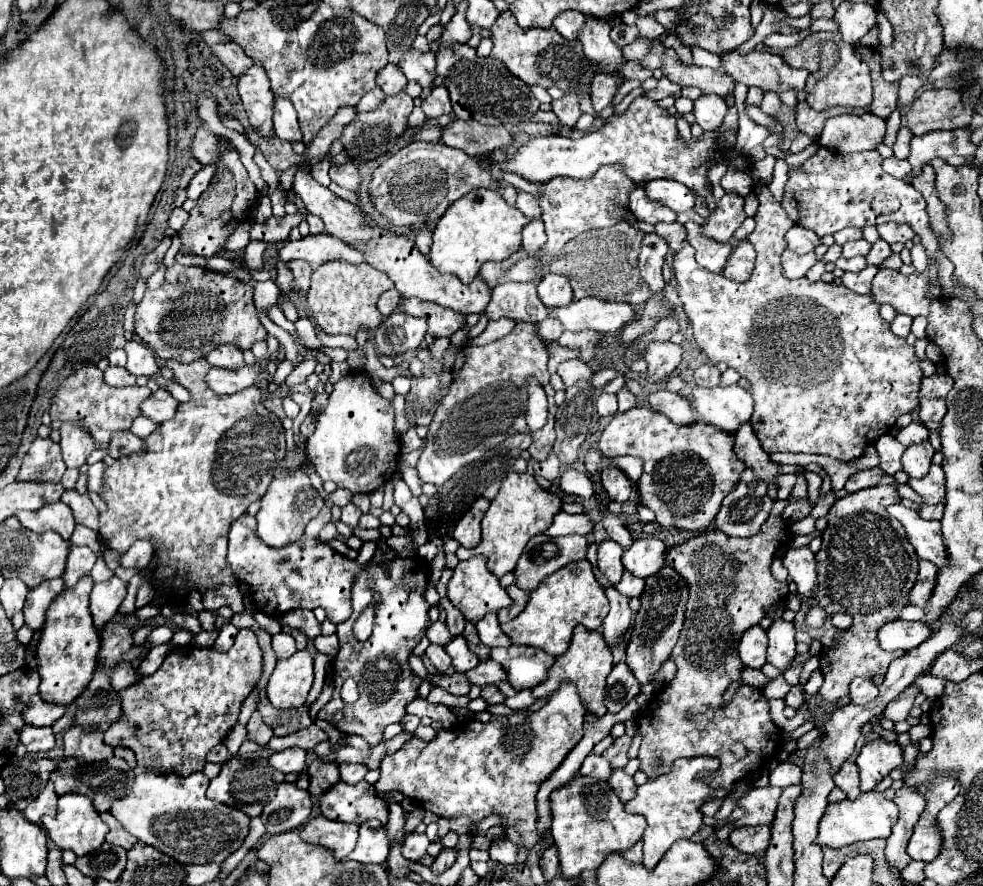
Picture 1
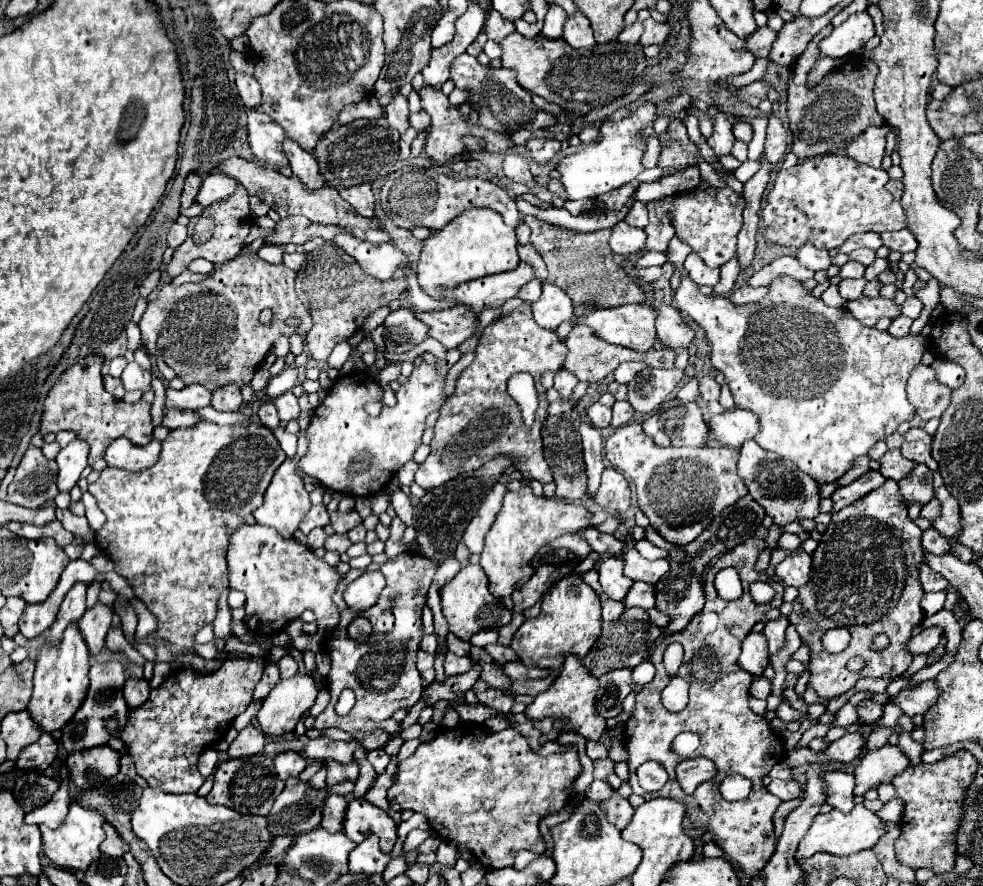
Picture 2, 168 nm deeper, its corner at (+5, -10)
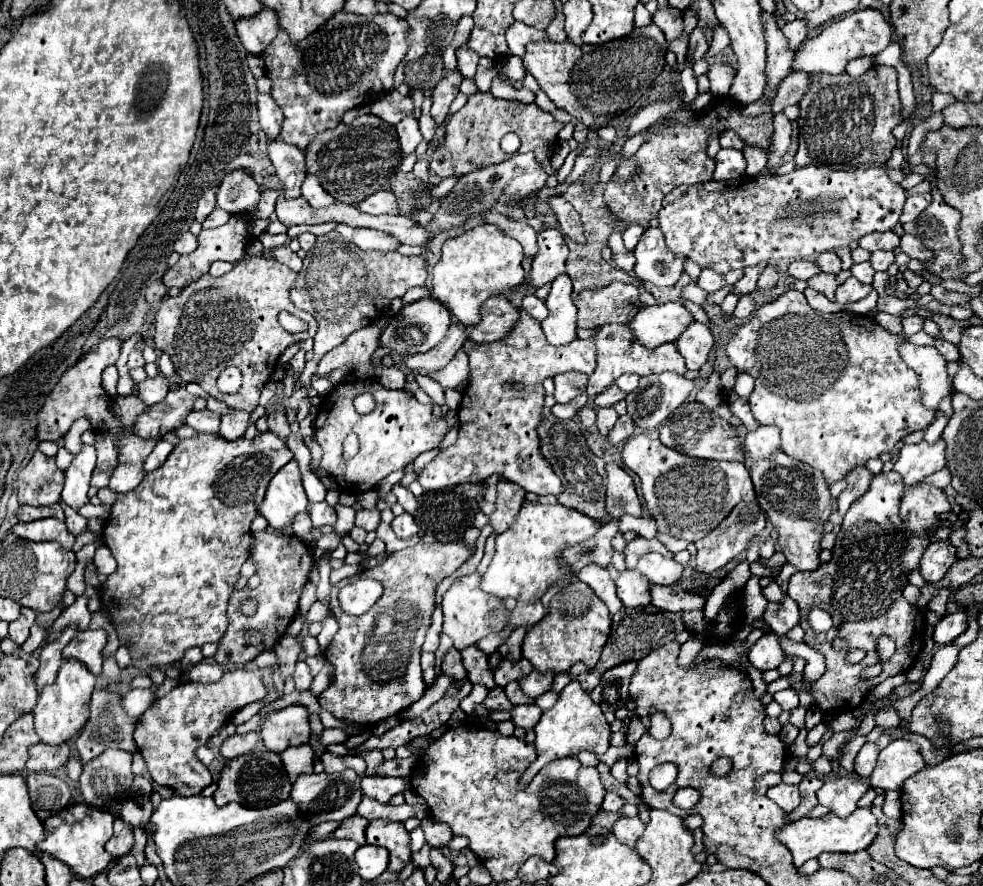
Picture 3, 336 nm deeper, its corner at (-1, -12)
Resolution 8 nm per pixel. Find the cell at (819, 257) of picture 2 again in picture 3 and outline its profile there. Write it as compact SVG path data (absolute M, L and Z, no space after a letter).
M822 252L822 254L816 258L816 266L818 266L822 272L838 274L838 272L840 272L840 258L838 258L836 252Z

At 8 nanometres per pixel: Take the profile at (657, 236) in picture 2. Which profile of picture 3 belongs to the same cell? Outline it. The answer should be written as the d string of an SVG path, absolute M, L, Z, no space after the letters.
M648 228L642 234L634 256L636 276L654 286L672 286L684 272L684 258L666 248L660 228Z

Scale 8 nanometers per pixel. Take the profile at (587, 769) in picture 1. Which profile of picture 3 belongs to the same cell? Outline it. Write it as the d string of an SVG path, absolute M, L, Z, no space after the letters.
M606 792L604 802L602 802L602 808L604 808L604 810L608 810L608 812L620 812L622 806L624 806L624 800L622 800L622 798L614 796L612 792Z

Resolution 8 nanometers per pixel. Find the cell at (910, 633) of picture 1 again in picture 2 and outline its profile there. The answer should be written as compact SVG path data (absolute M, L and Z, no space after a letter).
M932 626L922 630L918 636L912 638L912 642L908 642L908 650L912 650L912 654L930 654L942 640L944 630L940 626Z

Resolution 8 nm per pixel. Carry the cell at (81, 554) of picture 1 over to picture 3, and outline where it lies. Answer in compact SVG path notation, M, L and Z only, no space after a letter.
M68 624L56 640L46 642L42 646L42 650L40 650L40 668L36 672L38 690L42 690L42 686L54 682L54 676L56 676L56 672L60 668L60 662L62 662L62 648L76 636L76 632L78 632L78 626Z

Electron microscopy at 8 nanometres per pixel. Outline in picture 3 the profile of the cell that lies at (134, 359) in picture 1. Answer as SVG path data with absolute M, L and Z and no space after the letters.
M158 374L156 378L146 378L142 384L138 384L138 398L144 404L152 406L152 404L162 402L164 396L168 394L168 390L170 390L168 380L162 374Z

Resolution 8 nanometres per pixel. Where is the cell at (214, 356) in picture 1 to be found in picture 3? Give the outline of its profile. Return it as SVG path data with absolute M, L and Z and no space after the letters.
M228 408L228 412L222 414L220 436L226 438L226 440L234 440L238 436L244 436L244 432L248 428L248 422L250 422L250 412Z

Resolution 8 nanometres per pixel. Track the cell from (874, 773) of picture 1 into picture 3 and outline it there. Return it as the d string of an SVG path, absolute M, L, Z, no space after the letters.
M908 740L890 742L878 756L876 768L870 776L874 790L900 790L902 782L924 768L918 746Z

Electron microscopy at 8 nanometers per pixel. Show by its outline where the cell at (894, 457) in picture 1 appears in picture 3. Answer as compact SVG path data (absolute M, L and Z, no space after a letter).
M924 440L920 444L904 444L898 458L894 460L894 470L904 478L906 486L920 482L944 466L944 440L938 440L932 446Z

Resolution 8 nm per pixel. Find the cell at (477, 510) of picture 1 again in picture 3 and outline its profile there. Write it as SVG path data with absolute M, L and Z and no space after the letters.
M498 482L498 496L496 496L496 510L490 514L490 526L494 528L494 534L502 534L514 518L518 516L518 510L524 502L524 490L512 482Z

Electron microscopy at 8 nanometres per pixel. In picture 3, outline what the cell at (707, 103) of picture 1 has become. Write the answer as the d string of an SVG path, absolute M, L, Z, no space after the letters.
M722 148L716 154L716 170L712 174L714 180L732 180L742 176L746 170L746 160L742 156L742 150L736 148Z

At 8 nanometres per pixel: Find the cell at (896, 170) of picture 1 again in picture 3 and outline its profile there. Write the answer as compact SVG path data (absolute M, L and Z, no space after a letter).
M926 192L926 194L912 194L912 196L908 196L908 198L906 198L906 204L904 204L904 212L902 212L900 222L904 224L904 222L914 220L914 218L922 212L922 208L924 208L926 204L930 204L930 202L932 202L930 192Z

